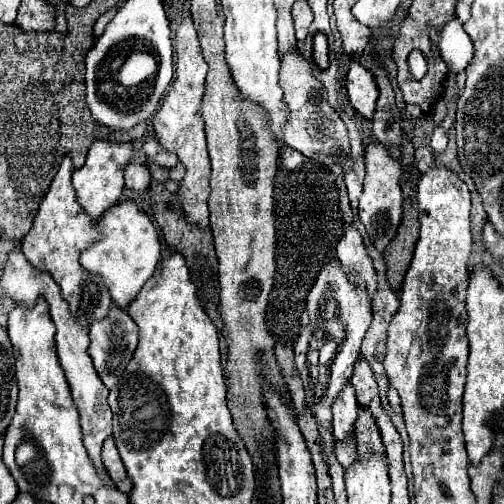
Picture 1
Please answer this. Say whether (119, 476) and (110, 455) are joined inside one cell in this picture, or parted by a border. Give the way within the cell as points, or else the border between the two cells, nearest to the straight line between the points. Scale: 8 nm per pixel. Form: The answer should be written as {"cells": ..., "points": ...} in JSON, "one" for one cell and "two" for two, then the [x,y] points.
{"cells":"one","points":[[115,467]]}

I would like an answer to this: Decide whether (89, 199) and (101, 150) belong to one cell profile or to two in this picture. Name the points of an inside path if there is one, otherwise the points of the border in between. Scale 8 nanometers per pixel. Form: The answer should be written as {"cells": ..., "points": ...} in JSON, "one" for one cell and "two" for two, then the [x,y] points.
{"cells":"one","points":[[91,175]]}

